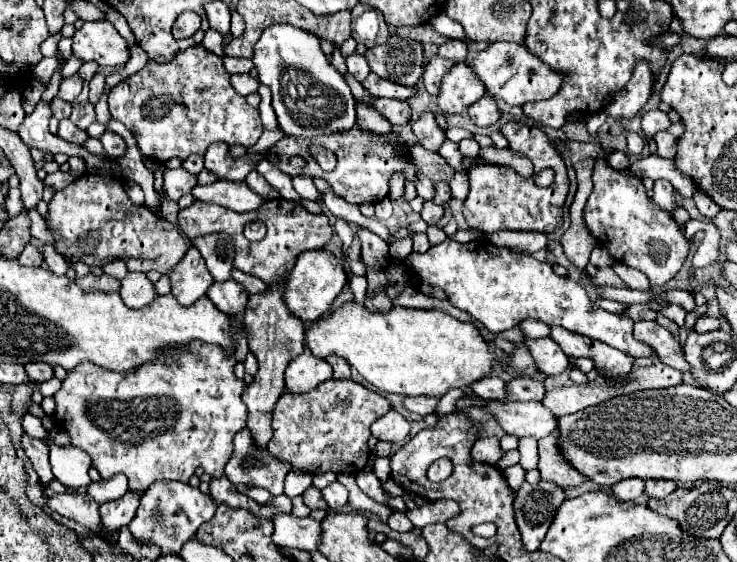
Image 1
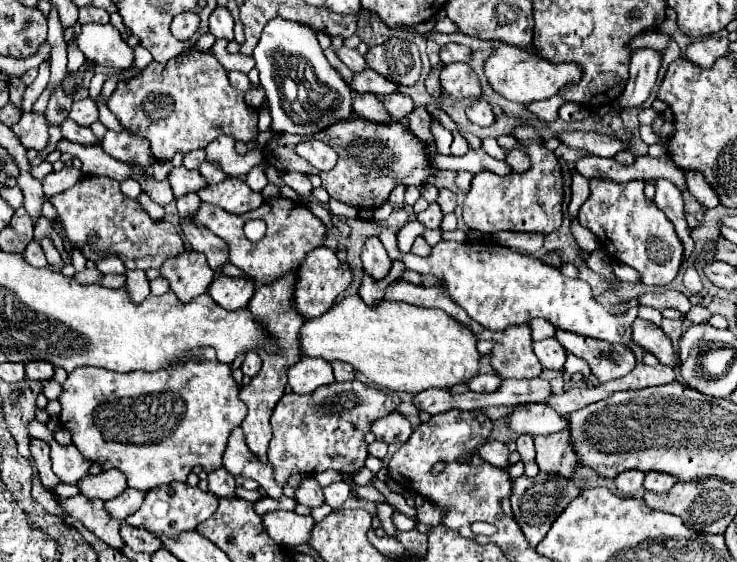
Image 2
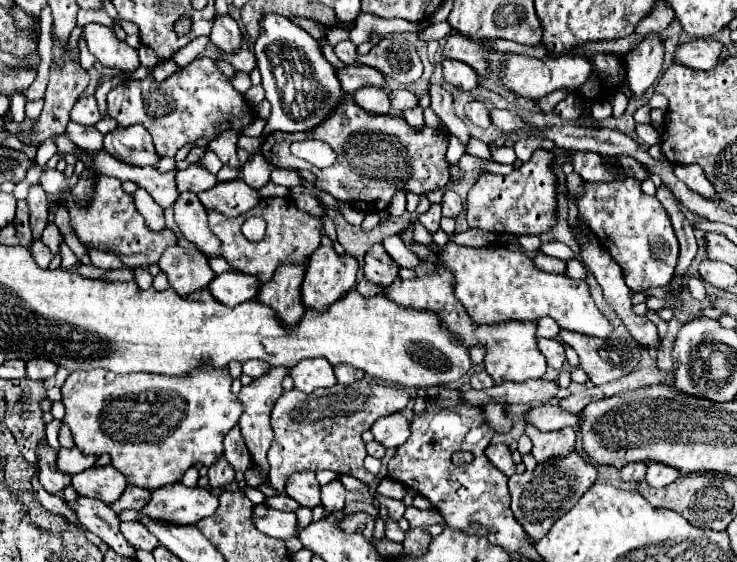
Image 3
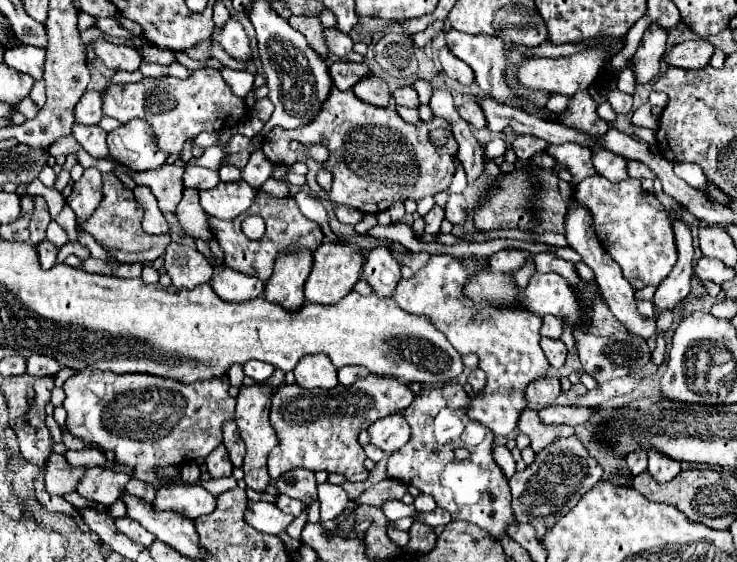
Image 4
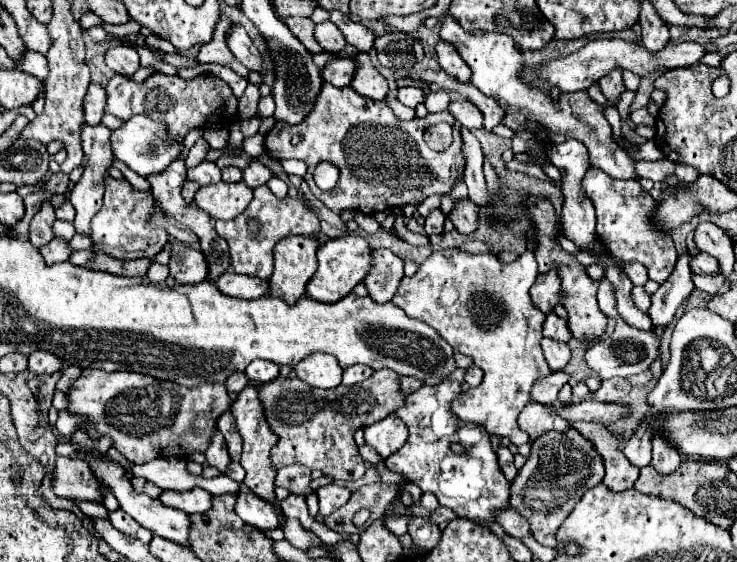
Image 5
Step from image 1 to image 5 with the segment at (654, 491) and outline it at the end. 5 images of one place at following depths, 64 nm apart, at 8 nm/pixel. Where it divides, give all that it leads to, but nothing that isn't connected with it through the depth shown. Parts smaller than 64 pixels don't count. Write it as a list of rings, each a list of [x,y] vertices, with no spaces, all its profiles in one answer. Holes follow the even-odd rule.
[[[654,436],[652,440],[652,462],[650,466],[656,468],[656,472],[664,474],[672,474],[676,472],[676,468],[680,468],[682,464],[682,456],[662,438],[662,436]]]

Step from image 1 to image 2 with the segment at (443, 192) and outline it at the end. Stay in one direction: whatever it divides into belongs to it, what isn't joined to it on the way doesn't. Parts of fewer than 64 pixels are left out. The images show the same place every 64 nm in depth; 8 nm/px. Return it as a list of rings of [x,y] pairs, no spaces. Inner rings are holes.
[[[442,188],[442,190],[440,190],[440,196],[438,196],[436,202],[438,202],[438,206],[442,208],[444,214],[454,212],[454,208],[456,208],[456,194],[450,192],[450,190],[446,190],[446,188]]]

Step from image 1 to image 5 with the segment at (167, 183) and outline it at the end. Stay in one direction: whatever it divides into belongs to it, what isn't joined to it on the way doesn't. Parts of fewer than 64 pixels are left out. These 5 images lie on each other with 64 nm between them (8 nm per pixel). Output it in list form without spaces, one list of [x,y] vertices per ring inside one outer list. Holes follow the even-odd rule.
[[[202,162],[200,166],[188,168],[188,180],[196,182],[200,186],[208,186],[208,184],[218,184],[220,182],[220,168],[216,164],[210,162]]]

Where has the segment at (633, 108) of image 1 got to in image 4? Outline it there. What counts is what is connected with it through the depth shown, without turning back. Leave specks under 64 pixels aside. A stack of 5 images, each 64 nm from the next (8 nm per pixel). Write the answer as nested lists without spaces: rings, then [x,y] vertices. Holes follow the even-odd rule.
[[[652,24],[640,40],[636,54],[630,58],[632,64],[628,68],[634,72],[636,84],[646,84],[656,78],[660,72],[660,60],[666,52],[666,30]]]

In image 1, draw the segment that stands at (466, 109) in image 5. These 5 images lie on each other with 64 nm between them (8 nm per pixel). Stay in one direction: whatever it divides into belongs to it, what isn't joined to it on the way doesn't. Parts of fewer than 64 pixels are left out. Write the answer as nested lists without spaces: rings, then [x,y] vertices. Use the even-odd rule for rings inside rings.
[[[484,96],[468,108],[468,114],[476,126],[484,128],[484,126],[496,124],[500,120],[502,112],[500,112],[500,108],[492,96]]]

